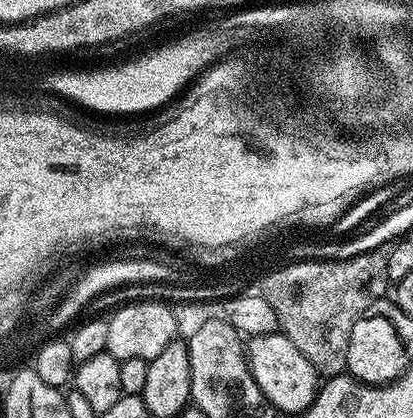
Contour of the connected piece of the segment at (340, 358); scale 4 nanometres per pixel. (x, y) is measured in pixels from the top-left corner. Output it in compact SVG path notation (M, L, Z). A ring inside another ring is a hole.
M386 244L350 258L290 262L260 275L259 292L263 300L275 308L284 334L311 360L318 375L346 373L347 348L355 320L372 302L386 297L385 289L390 289L387 260L391 250L392 245Z

